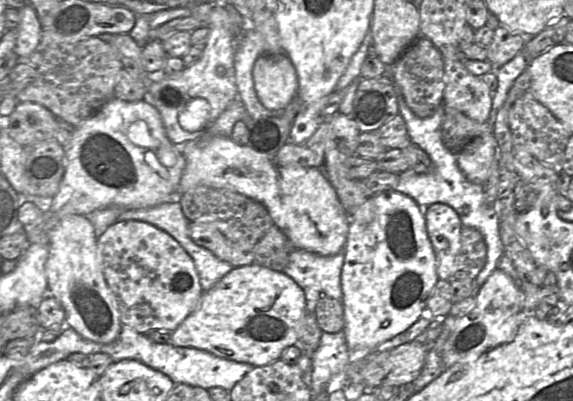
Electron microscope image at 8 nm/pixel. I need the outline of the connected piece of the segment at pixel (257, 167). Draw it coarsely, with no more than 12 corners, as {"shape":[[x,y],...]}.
{"shape":[[211,135],[183,148],[196,186],[262,203],[295,249],[331,256],[349,220],[316,167]]}

